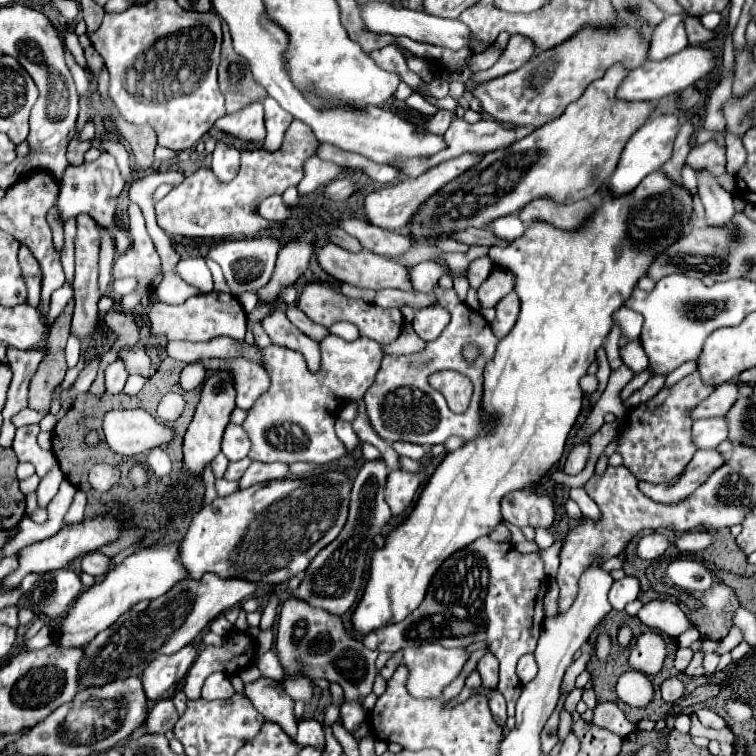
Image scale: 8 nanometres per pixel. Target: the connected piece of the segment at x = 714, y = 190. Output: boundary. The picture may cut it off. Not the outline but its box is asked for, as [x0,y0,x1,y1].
[697,172,735,226]

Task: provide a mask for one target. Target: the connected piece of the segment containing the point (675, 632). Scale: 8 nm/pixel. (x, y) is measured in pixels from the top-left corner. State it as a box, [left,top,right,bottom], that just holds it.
[639,600,691,638]

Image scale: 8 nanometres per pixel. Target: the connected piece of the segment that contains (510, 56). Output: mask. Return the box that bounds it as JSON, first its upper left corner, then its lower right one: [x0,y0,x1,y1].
[465,36,535,94]

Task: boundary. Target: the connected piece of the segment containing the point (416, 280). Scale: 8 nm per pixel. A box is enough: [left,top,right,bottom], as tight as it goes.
[409,262,453,292]

